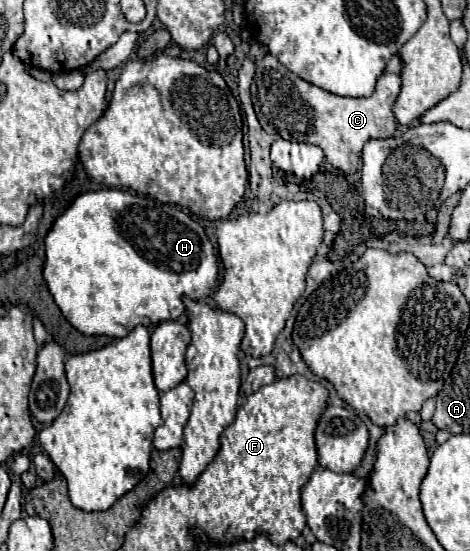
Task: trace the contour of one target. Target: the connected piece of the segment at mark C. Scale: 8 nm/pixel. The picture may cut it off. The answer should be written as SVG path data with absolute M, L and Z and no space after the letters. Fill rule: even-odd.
M266 56L256 66L254 90L252 90L254 110L264 128L270 124L282 136L286 130L290 138L296 142L308 142L320 146L326 160L344 174L354 174L358 170L364 142L368 142L370 138L394 136L396 118L392 114L392 106L396 94L400 94L400 74L384 72L382 78L378 80L374 94L368 98L344 98L302 80L300 76L292 74L286 66L282 66L274 56ZM308 106L314 112L314 118L310 122L310 132L308 132Z

